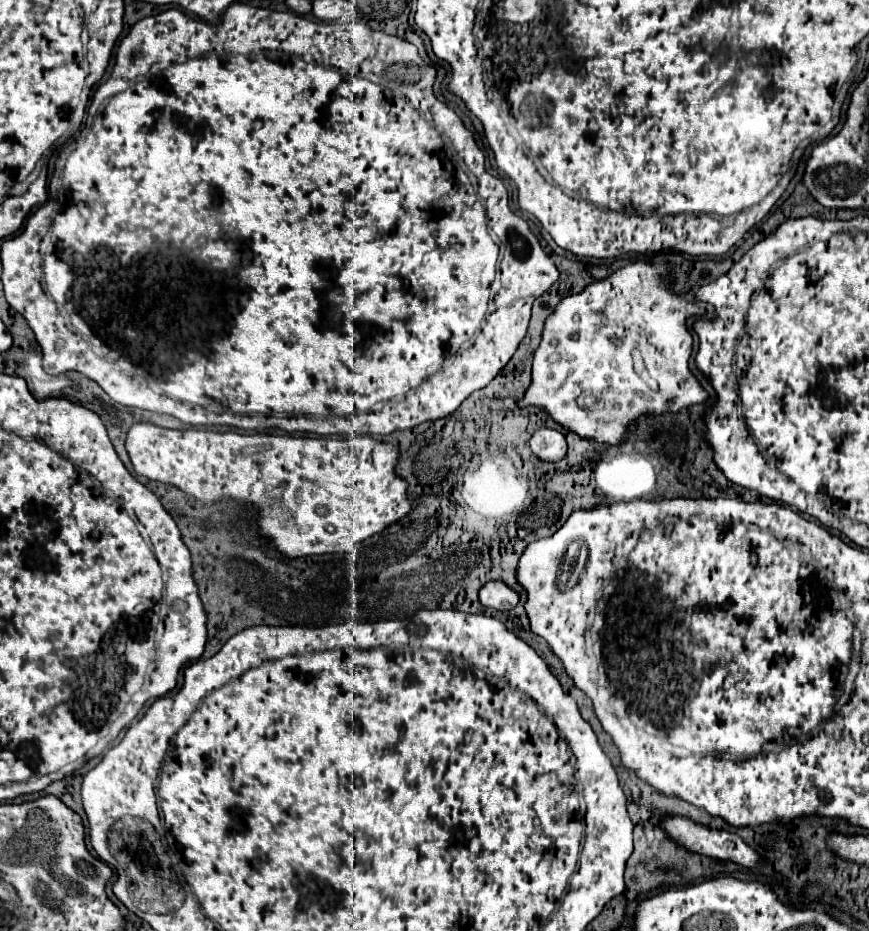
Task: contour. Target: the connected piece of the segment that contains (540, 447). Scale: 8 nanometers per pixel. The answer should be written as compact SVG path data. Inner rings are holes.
M539 428L533 436L531 436L531 450L537 458L541 460L549 460L549 462L557 462L561 458L565 458L567 454L567 442L565 436L555 430L555 428Z

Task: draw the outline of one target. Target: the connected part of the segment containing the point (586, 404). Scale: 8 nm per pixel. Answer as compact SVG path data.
M663 260L633 262L583 292L563 298L545 322L543 338L533 358L533 384L519 406L537 404L581 438L619 444L629 426L643 414L661 414L705 402L707 392L689 370L691 334L685 326L687 316L705 314L705 310L701 304L689 304L667 288L663 284L667 274L669 264Z

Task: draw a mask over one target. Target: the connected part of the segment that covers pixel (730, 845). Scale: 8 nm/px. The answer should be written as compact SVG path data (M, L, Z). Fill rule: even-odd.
M667 816L661 826L671 834L671 838L683 844L691 852L707 854L719 860L731 860L735 864L755 868L761 860L753 848L749 848L737 834L725 830L705 828L683 816Z

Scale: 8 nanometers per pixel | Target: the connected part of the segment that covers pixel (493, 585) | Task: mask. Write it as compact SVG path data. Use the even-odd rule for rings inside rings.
M497 580L497 582L487 582L487 584L481 586L481 590L479 590L479 602L485 608L507 612L507 610L517 606L519 594L513 592L511 588L507 588L507 584L501 584Z

